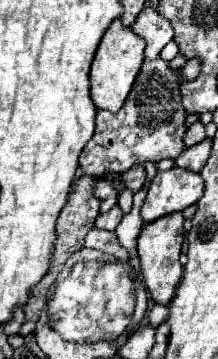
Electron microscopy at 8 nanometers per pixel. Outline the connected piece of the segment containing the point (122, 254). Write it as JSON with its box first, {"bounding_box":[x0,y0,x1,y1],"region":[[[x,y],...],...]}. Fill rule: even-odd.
{"bounding_box":[84,229,128,263],"region":[[[92,229],[92,231],[86,235],[86,243],[84,243],[84,247],[98,249],[98,251],[104,251],[104,253],[108,253],[108,255],[114,255],[114,257],[120,259],[122,263],[128,261],[128,251],[124,251],[124,247],[120,247],[118,237],[116,237],[114,231]]]}

